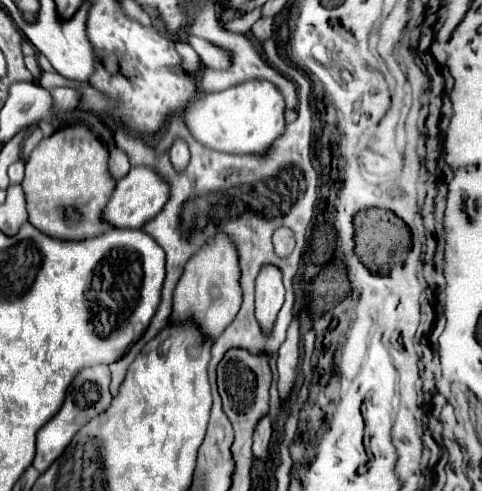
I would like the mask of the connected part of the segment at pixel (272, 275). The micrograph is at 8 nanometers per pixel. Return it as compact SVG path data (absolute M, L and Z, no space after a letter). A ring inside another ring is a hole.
M263 266L257 276L257 288L255 288L255 316L261 324L261 328L267 332L277 312L283 304L283 284L281 284L281 272L275 266Z

